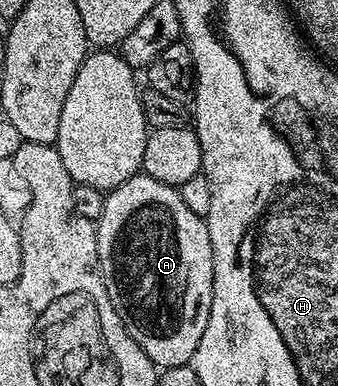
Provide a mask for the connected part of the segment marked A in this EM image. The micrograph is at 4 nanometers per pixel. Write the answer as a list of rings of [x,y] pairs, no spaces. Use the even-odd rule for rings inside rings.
[[[146,174],[130,176],[125,182],[121,182],[121,186],[110,189],[106,193],[106,197],[105,210],[101,210],[101,218],[95,226],[99,273],[103,276],[105,290],[113,302],[125,330],[129,330],[129,334],[137,342],[137,346],[141,346],[141,350],[145,350],[145,354],[155,364],[156,369],[176,368],[182,364],[190,365],[197,350],[197,342],[201,342],[201,334],[205,334],[205,322],[209,322],[209,310],[213,302],[213,242],[209,242],[206,219],[193,214],[193,210],[189,210],[189,206],[185,206],[185,202],[181,202],[181,194],[176,185],[157,182],[157,178]]]

